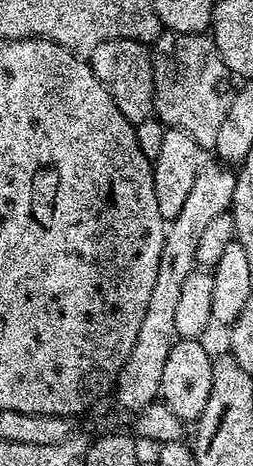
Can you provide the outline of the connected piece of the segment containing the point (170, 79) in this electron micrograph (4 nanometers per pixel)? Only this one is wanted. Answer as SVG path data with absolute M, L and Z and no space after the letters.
M162 29L151 53L156 117L166 127L186 130L202 151L212 151L219 140L223 119L231 109L235 89L235 75L229 71L227 64L223 64L219 48L208 33L192 34Z

